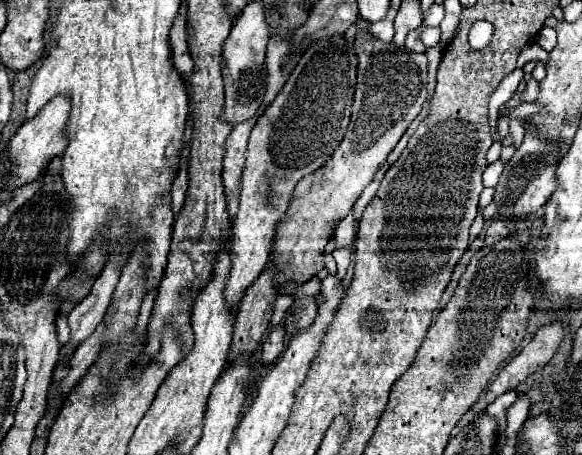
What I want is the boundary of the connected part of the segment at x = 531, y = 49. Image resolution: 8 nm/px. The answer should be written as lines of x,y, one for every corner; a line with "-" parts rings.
533,41
533,43
525,45
523,51
519,53
516,67
522,69
531,59
539,59
539,61
547,63
547,57
549,57
549,53
545,49
541,49
541,45
537,41

